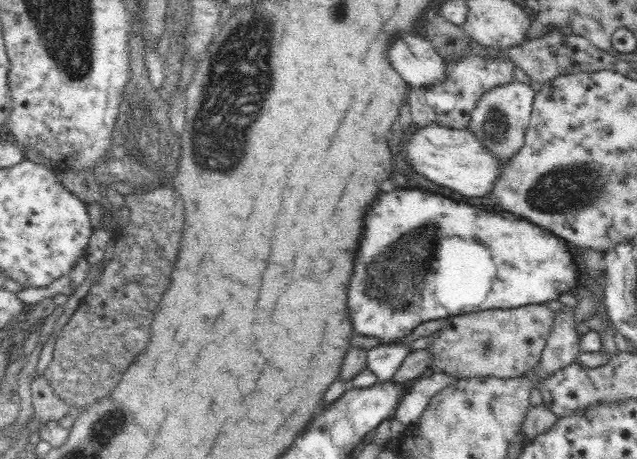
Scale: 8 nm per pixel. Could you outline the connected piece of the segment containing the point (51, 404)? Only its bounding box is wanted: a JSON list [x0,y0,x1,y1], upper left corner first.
[31,376,70,426]

